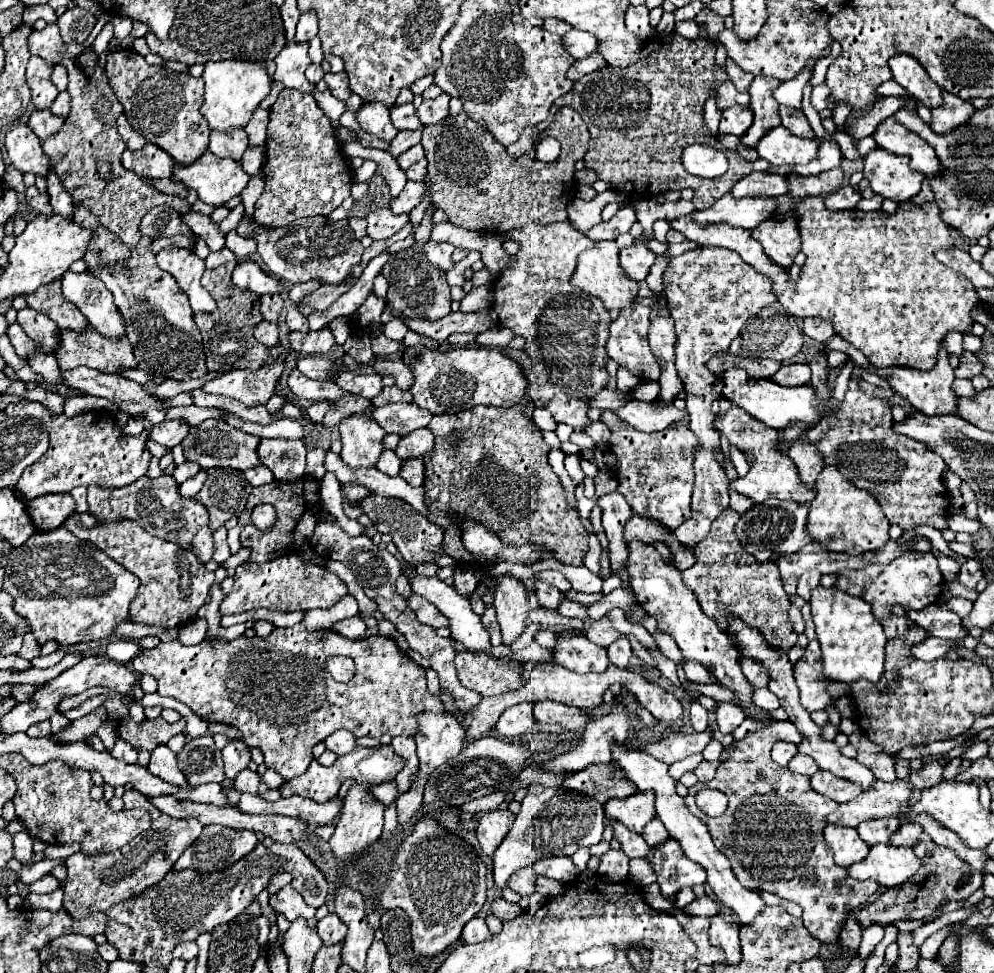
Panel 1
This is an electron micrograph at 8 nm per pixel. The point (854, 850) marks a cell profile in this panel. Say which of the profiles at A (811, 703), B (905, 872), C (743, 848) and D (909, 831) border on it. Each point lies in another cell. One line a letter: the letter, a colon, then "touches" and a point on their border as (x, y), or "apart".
A: apart
B: touches (861, 860)
C: touches (830, 850)
D: apart

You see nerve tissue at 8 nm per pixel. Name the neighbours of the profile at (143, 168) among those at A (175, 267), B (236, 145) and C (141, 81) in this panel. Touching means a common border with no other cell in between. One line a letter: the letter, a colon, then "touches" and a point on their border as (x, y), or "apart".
A: apart
B: apart
C: touches (164, 151)

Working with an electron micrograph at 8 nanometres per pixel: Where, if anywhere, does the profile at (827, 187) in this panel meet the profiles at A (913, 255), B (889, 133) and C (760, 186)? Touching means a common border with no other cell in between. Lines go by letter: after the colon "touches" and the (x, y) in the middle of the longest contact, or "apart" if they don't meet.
A: touches (812, 196)
B: apart
C: touches (786, 184)

